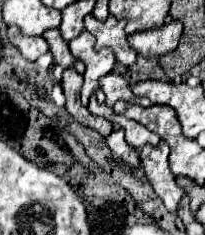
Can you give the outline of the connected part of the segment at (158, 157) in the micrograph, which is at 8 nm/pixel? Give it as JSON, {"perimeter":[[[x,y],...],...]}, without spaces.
{"perimeter":[[[161,140],[157,146],[147,144],[141,148],[139,156],[141,156],[141,164],[145,168],[145,174],[147,174],[149,182],[153,184],[157,196],[163,200],[163,204],[167,206],[169,212],[175,212],[185,190],[181,186],[177,186],[175,176],[169,170],[169,162],[167,162],[169,146],[167,146],[167,142]]]}

